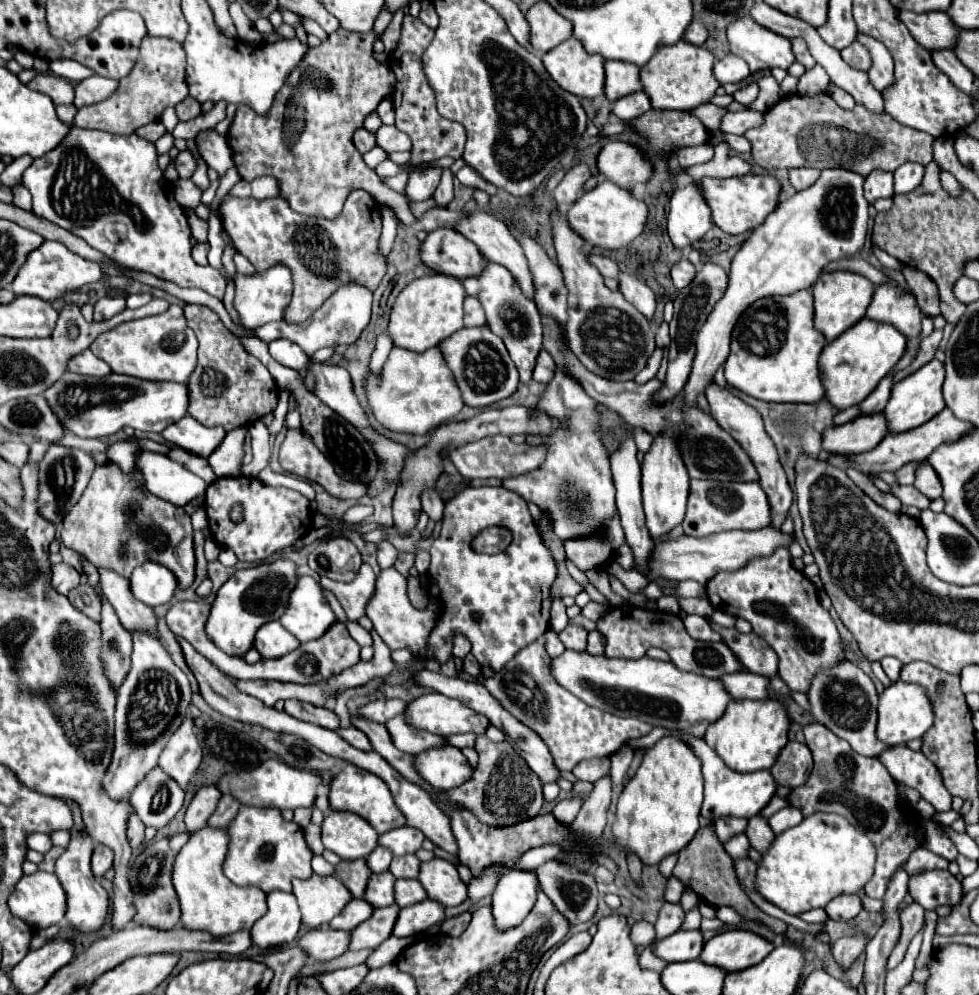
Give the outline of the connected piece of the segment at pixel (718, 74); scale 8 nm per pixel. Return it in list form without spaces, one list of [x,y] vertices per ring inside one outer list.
[[[731,52],[725,54],[721,60],[715,62],[713,72],[715,72],[715,78],[717,78],[721,84],[741,82],[741,80],[745,80],[745,78],[751,74],[747,62],[745,62],[743,58],[739,58],[739,56],[731,54]]]

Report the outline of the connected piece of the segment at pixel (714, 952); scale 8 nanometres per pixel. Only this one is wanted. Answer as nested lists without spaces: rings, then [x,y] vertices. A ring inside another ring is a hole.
[[[727,930],[707,940],[699,958],[705,964],[725,968],[727,972],[737,972],[759,964],[773,948],[775,946],[769,940],[753,932]]]

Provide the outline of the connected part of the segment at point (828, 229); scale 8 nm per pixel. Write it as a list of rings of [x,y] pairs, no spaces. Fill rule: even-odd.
[[[831,168],[823,170],[819,180],[807,190],[797,192],[767,216],[763,226],[755,228],[735,254],[729,270],[729,288],[719,304],[715,304],[707,322],[697,336],[697,354],[691,378],[683,388],[687,402],[695,406],[695,394],[705,392],[717,368],[729,356],[731,332],[741,312],[755,300],[775,294],[793,294],[815,284],[821,270],[835,260],[853,258],[865,244],[867,236],[867,200],[863,198],[865,176]]]

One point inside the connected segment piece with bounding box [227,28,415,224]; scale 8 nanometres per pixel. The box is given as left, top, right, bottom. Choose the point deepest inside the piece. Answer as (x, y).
(306, 142)

